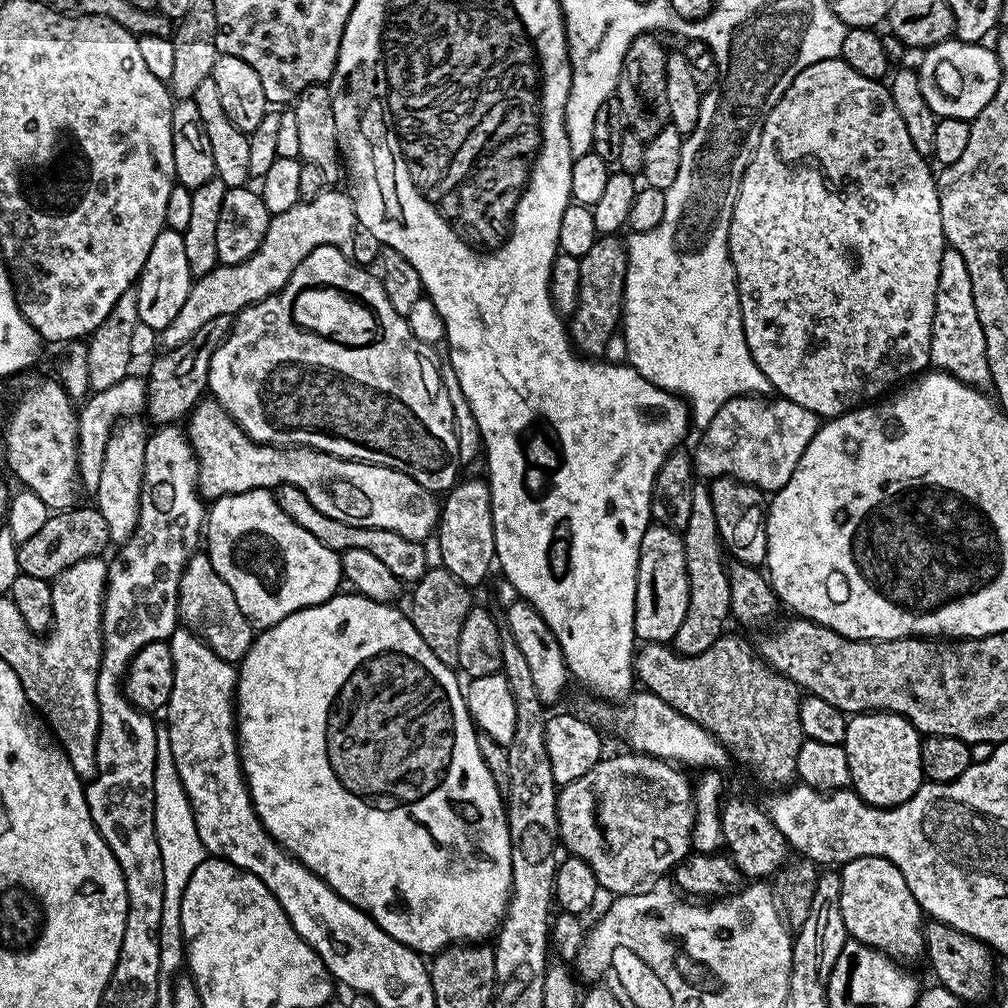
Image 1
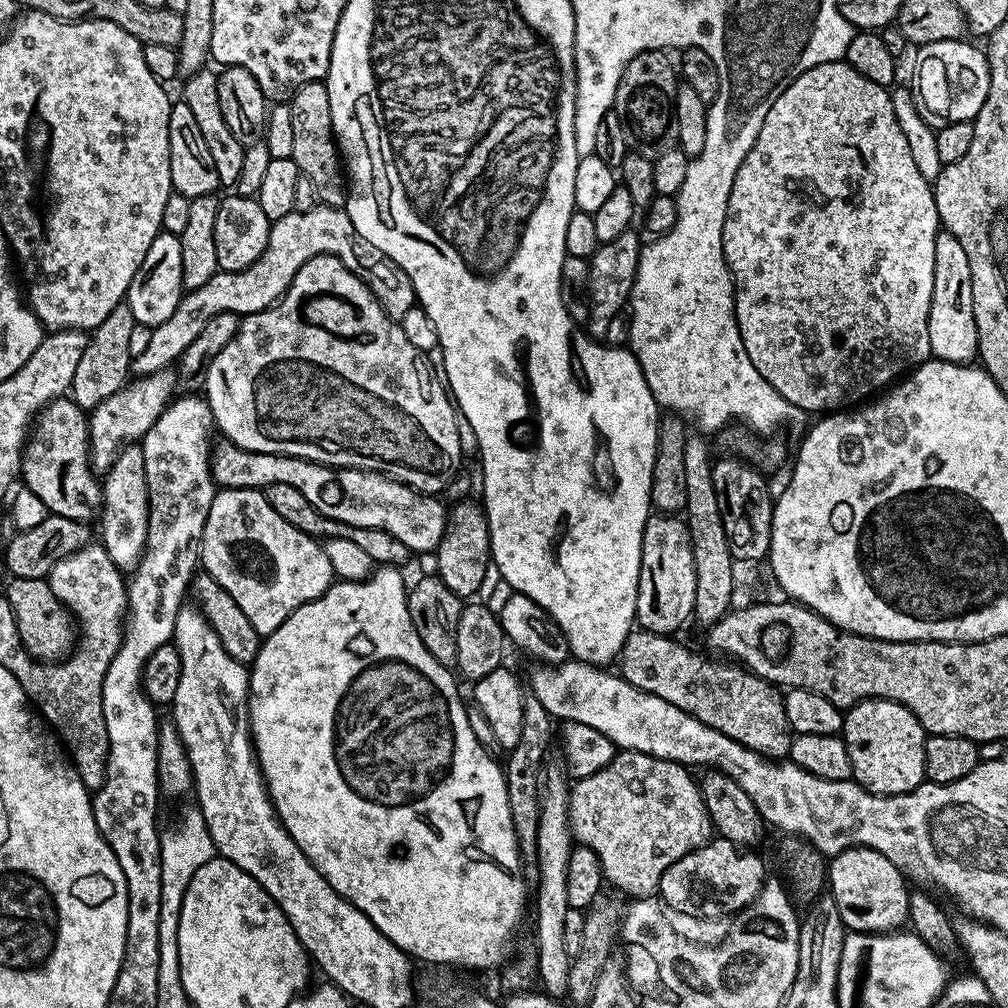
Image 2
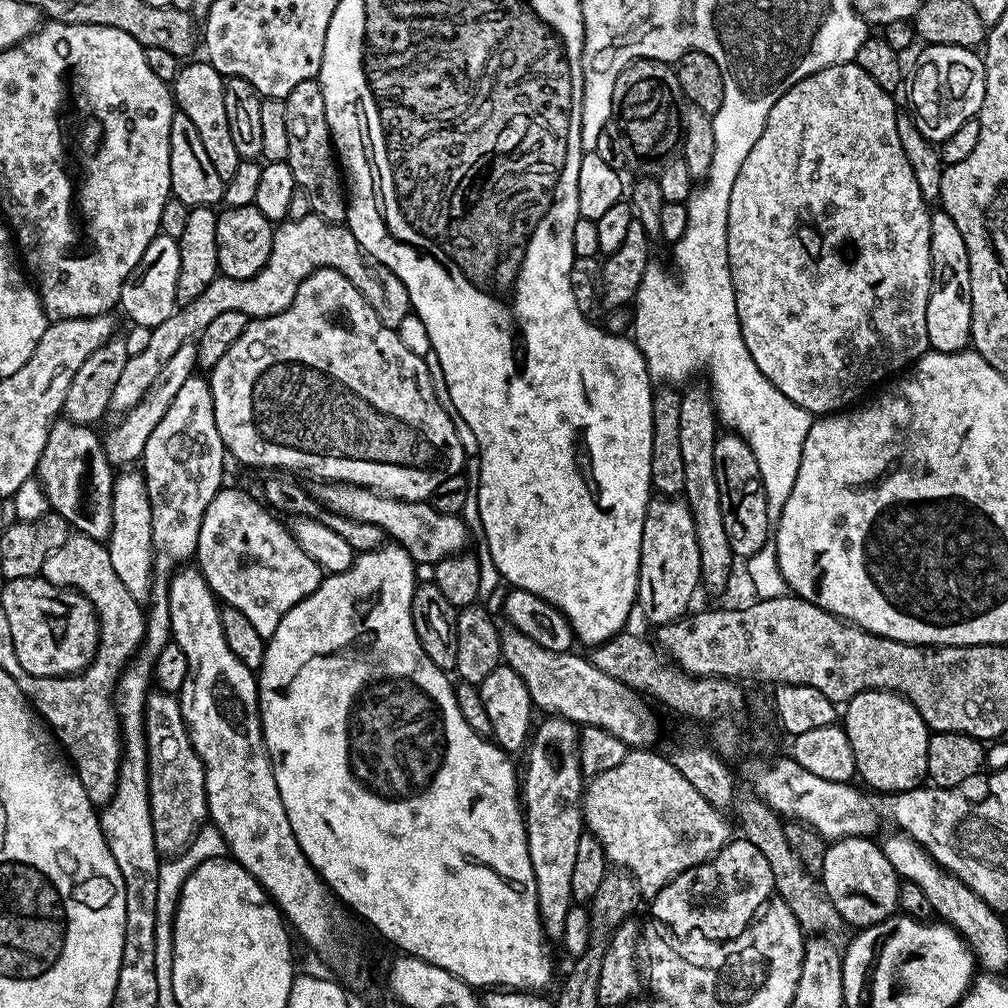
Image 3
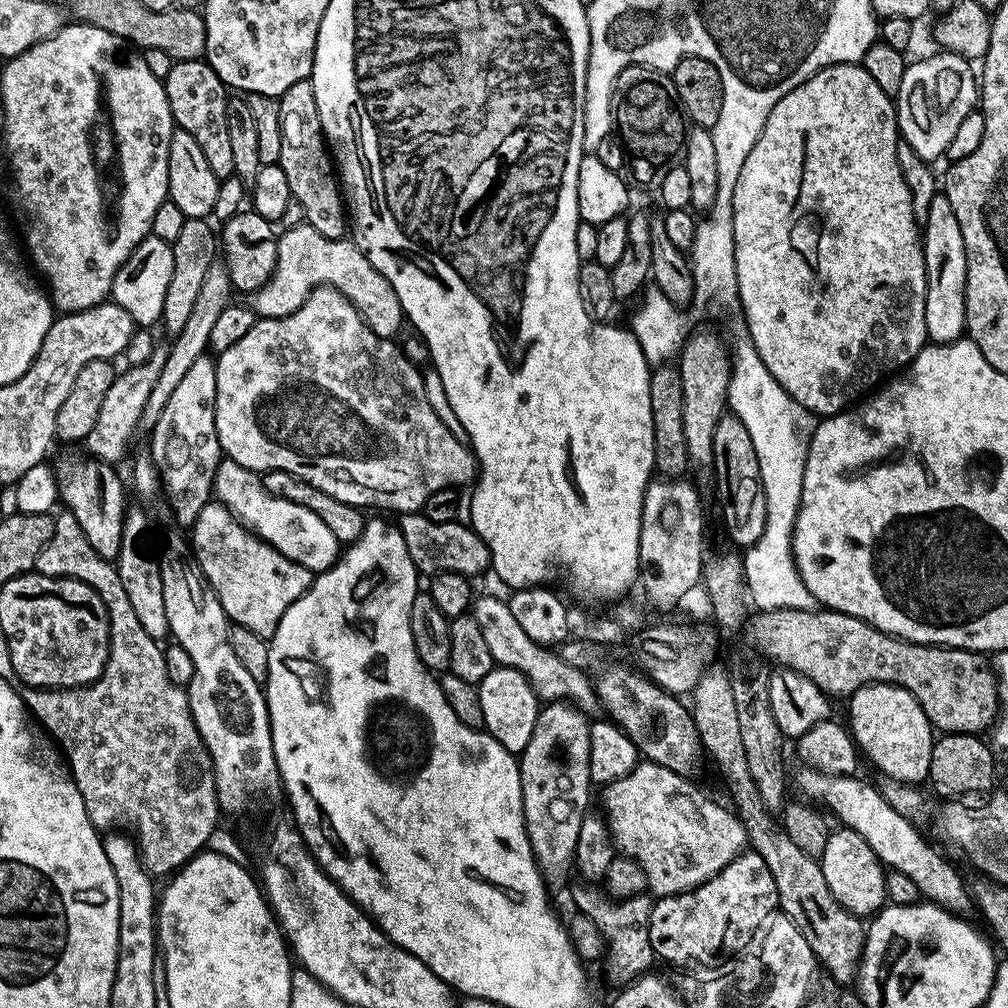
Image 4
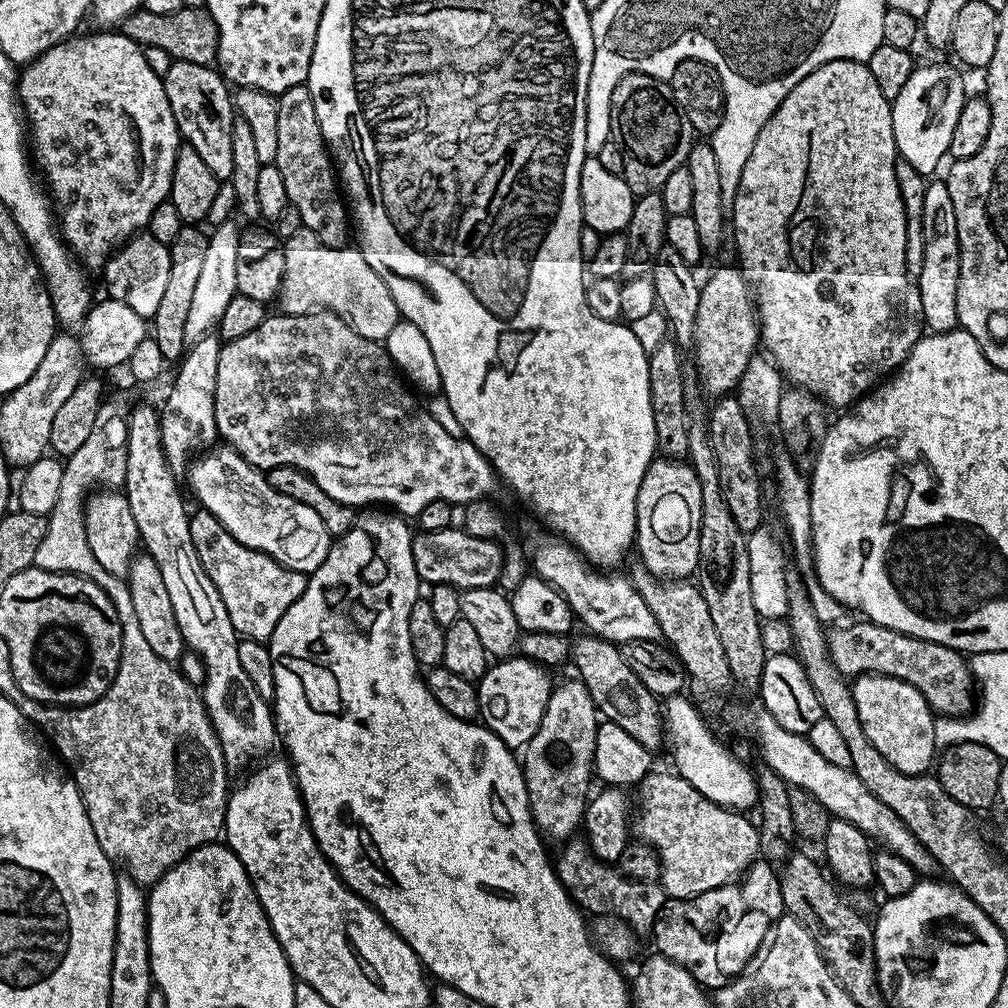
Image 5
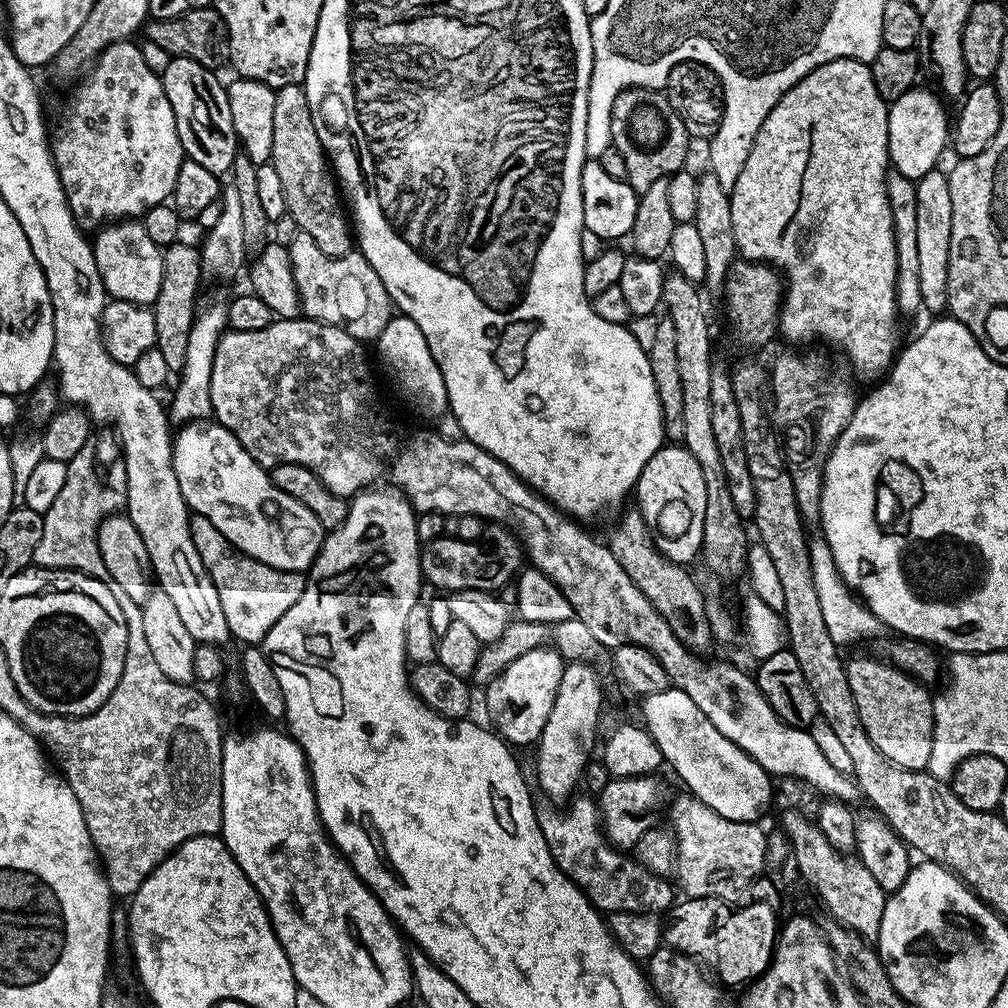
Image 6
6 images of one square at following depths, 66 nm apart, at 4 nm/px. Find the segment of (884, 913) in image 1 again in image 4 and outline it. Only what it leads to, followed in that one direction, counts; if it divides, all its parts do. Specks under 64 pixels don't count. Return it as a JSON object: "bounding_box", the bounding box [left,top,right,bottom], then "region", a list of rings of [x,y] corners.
{"bounding_box":[820,826,888,918],"region":[[[843,826],[829,831],[826,838],[826,850],[820,855],[820,869],[826,878],[826,886],[830,886],[830,894],[846,910],[861,918],[871,917],[885,907],[888,895],[886,894],[886,869],[880,860],[866,846],[866,838],[852,828]]]}

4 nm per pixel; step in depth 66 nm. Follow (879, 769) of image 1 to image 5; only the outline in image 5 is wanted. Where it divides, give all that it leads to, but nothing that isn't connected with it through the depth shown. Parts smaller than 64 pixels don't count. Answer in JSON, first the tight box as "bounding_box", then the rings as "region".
{"bounding_box":[851,676,938,776],"region":[[[857,676],[851,681],[854,706],[858,706],[858,718],[866,738],[905,776],[922,776],[933,767],[938,756],[934,738],[937,717],[932,707],[906,682],[889,676]]]}

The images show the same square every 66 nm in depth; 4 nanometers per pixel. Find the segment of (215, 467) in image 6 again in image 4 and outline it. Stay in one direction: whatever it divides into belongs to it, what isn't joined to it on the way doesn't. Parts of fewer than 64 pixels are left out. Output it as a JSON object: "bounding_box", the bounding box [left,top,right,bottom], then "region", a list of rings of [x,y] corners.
{"bounding_box":[214,458,342,574],"region":[[[227,458],[221,459],[216,471],[214,496],[236,515],[237,520],[265,540],[274,550],[278,550],[286,558],[306,566],[313,574],[319,574],[331,566],[342,551],[339,540],[330,534],[326,522],[318,518],[318,514],[306,510],[306,506],[298,506],[294,502],[286,502],[286,498],[274,498],[266,490],[263,479],[255,472],[238,466],[238,462]]]}

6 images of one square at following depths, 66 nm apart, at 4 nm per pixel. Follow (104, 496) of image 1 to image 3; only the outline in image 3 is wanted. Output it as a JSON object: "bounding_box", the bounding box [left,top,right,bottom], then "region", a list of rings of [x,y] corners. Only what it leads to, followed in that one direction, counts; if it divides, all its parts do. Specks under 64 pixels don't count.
{"bounding_box":[106,470,154,602],"region":[[[124,470],[124,473],[119,473],[116,476],[114,482],[114,494],[112,495],[112,521],[110,522],[110,534],[106,541],[106,547],[110,554],[110,562],[114,565],[114,570],[118,574],[118,582],[122,582],[122,586],[126,586],[126,590],[130,590],[130,594],[138,601],[144,602],[151,597],[152,585],[154,583],[154,573],[152,571],[152,557],[154,555],[152,551],[152,515],[150,514],[150,498],[148,497],[148,491],[146,490],[146,482],[144,481],[143,471],[136,470],[136,472],[126,472],[130,470]]]}

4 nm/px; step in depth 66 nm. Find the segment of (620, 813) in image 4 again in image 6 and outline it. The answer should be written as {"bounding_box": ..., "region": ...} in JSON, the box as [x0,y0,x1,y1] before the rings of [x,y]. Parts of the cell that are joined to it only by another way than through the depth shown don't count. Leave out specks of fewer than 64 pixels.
{"bounding_box":[666,794,768,898],"region":[[[683,794],[671,801],[670,807],[667,809],[666,816],[667,819],[672,819],[672,824],[670,823],[670,831],[673,836],[676,837],[676,863],[674,865],[674,877],[676,876],[675,883],[678,885],[680,883],[680,888],[684,891],[683,895],[685,897],[691,898],[693,896],[719,896],[721,898],[729,898],[735,892],[740,892],[749,887],[763,873],[764,871],[764,859],[766,858],[766,846],[768,845],[768,838],[765,829],[760,829],[761,825],[759,823],[748,823],[746,821],[731,821],[729,818],[720,817],[717,813],[706,806],[699,800],[698,797],[691,794]]]}

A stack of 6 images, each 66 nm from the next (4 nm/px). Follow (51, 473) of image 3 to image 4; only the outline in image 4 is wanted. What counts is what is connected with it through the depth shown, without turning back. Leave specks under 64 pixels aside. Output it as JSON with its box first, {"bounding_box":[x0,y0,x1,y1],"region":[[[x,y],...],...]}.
{"bounding_box":[54,452,126,561],"region":[[[64,452],[54,460],[60,500],[63,507],[72,512],[74,518],[78,518],[78,526],[82,526],[82,534],[86,534],[86,542],[94,546],[103,560],[115,561],[122,546],[122,526],[126,511],[124,484],[113,465],[80,452]]]}

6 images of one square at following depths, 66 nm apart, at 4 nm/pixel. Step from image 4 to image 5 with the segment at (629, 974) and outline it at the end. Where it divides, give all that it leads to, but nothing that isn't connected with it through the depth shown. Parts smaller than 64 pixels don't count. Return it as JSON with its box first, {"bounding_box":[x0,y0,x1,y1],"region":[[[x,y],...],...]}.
{"bounding_box":[555,838,666,934],"region":[[[572,838],[563,845],[560,857],[555,857],[556,877],[568,891],[577,908],[593,917],[613,916],[628,923],[636,934],[651,933],[658,914],[664,908],[666,897],[659,883],[631,880],[623,876],[619,867],[602,862],[590,850],[587,840]]]}

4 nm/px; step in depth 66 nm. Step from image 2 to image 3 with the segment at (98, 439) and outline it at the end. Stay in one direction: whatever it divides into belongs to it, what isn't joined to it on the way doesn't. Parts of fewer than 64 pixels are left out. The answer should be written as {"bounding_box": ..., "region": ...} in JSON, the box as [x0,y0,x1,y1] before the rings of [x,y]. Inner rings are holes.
{"bounding_box":[103,342,197,466],"region":[[[189,342],[178,346],[176,353],[170,357],[170,362],[166,362],[166,366],[162,366],[162,370],[158,370],[158,378],[154,378],[150,390],[146,390],[146,394],[138,402],[138,406],[134,406],[132,411],[121,419],[124,421],[120,426],[114,427],[107,435],[103,435],[104,451],[114,466],[119,465],[119,460],[126,466],[129,465],[126,463],[139,461],[143,457],[146,439],[150,438],[150,434],[153,433],[155,426],[158,426],[158,422],[162,422],[166,410],[170,410],[170,402],[174,402],[178,389],[185,384],[186,378],[194,375],[197,368],[195,343]],[[140,416],[148,416],[148,420],[140,420]]]}

